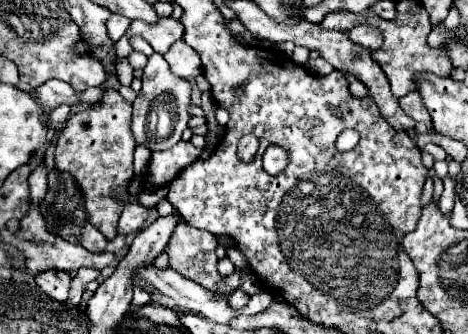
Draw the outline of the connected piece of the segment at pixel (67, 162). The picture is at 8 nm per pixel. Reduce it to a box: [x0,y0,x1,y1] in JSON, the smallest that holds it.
[55,88,135,238]

